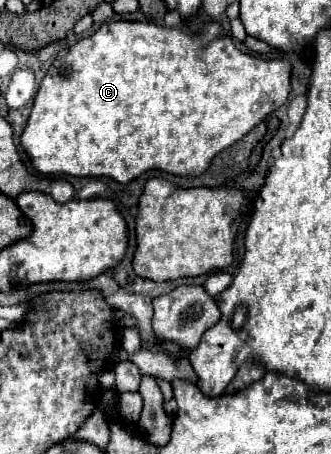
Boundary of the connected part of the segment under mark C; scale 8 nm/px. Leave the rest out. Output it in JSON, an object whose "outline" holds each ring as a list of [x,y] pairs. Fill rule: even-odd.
{"outline":[[[111,21],[57,53],[39,85],[21,145],[41,173],[111,177],[119,183],[129,183],[149,169],[201,175],[217,153],[277,111],[289,91],[291,63],[287,59],[263,59],[241,51],[215,21],[205,23],[197,33],[147,21]]]}

